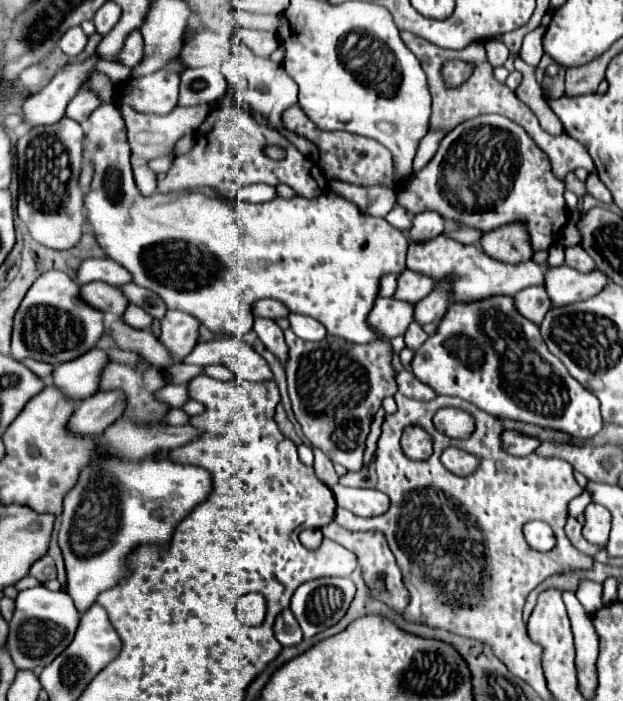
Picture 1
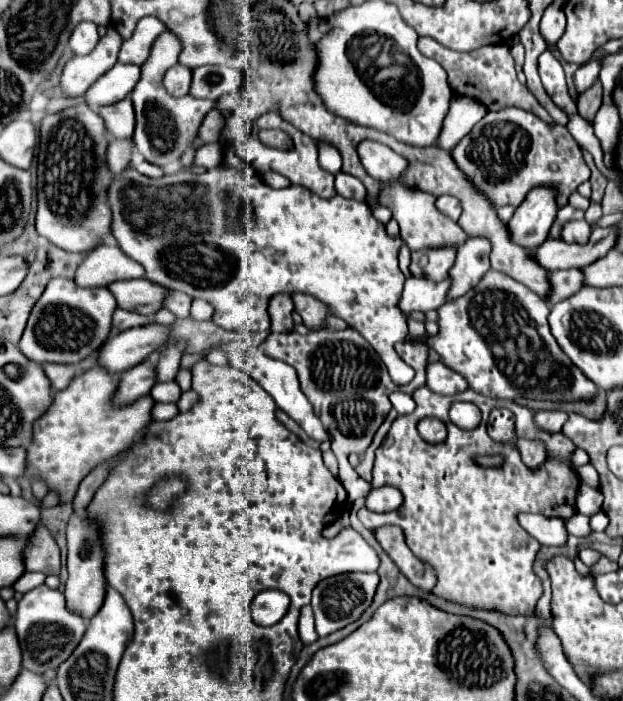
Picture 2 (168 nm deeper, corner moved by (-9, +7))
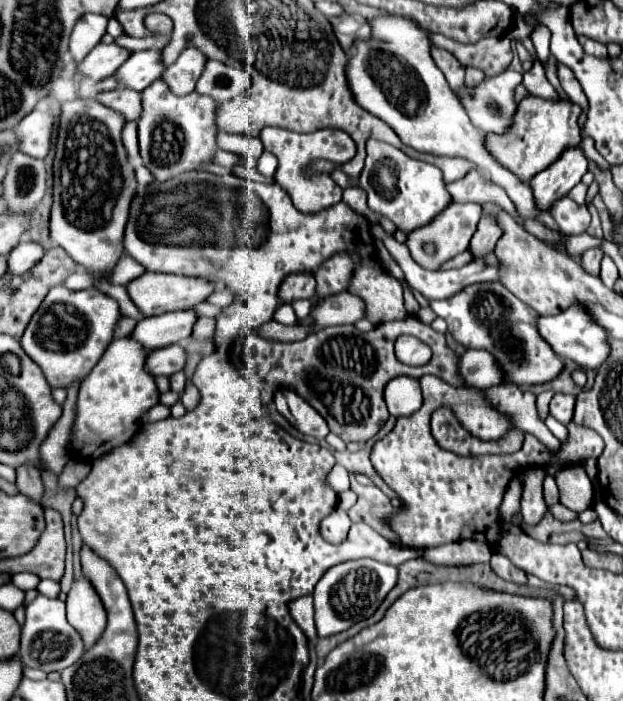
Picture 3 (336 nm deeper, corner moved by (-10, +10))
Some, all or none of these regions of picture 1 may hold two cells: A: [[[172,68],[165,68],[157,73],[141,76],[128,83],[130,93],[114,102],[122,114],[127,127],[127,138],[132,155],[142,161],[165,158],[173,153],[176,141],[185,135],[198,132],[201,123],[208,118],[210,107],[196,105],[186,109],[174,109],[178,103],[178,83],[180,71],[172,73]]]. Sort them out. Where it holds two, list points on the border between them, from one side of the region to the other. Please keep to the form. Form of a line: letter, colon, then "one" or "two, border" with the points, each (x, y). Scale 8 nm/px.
A: two, border (121, 99), (142, 112), (163, 114), (173, 109)

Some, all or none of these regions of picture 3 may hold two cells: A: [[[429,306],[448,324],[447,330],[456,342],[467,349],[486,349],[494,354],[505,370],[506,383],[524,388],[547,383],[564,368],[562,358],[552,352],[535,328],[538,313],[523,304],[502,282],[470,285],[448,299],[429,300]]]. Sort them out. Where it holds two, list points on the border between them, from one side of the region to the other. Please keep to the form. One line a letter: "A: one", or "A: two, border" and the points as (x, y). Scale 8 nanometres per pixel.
A: one

